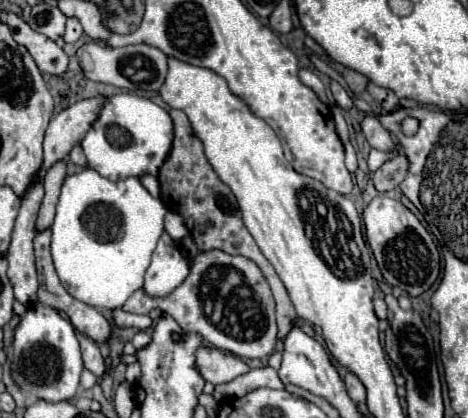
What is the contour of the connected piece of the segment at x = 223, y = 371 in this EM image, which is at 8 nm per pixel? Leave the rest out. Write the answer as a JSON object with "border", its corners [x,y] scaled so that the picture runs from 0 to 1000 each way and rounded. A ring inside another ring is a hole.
{"border":[[[423,830],[415,849],[419,849],[415,878],[432,897],[432,907],[453,921],[491,916],[504,902],[534,888],[534,878],[513,854],[496,844],[479,844],[462,830]]]}

